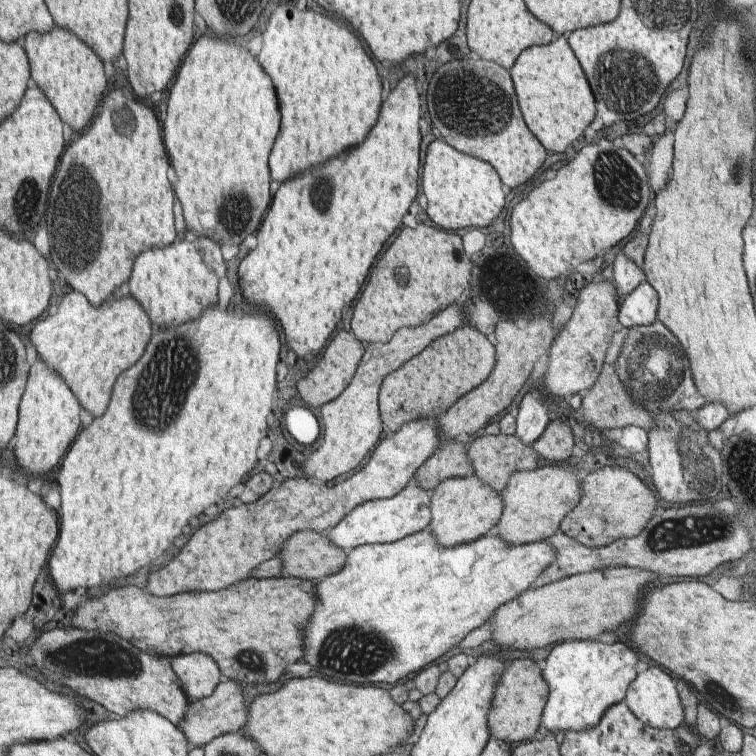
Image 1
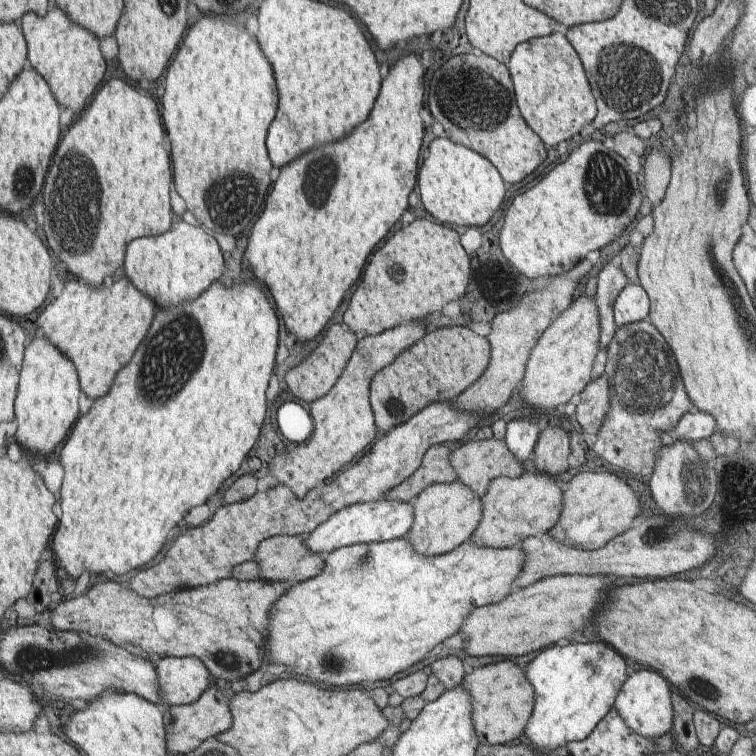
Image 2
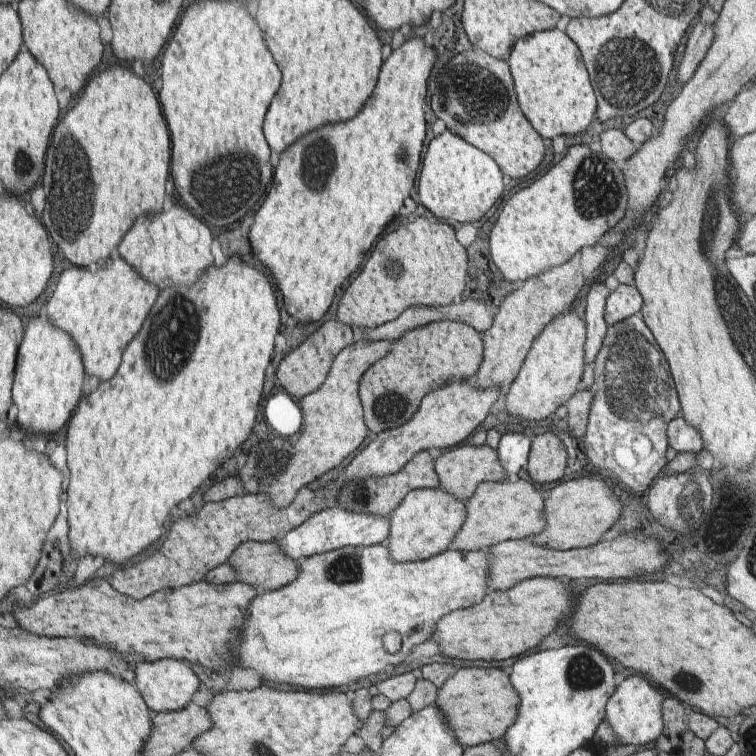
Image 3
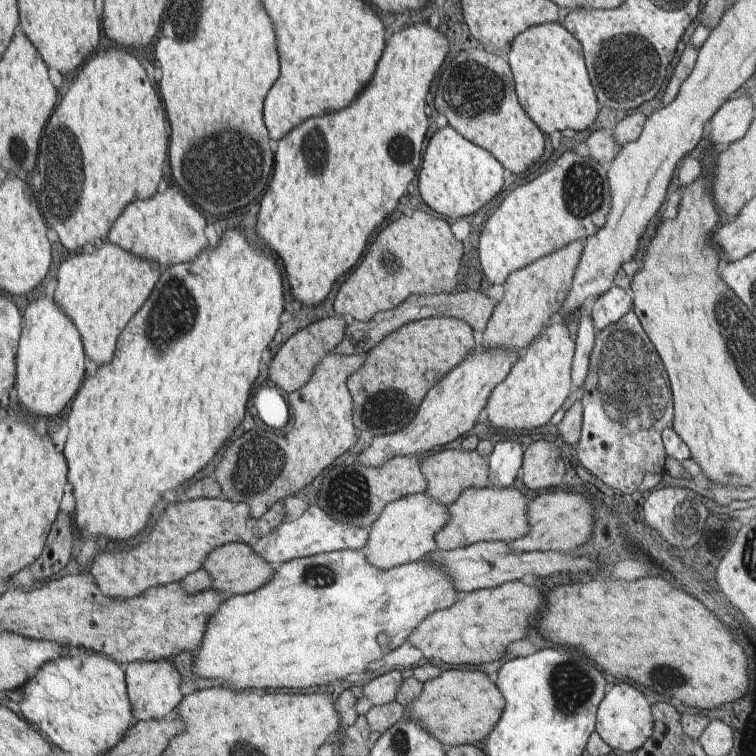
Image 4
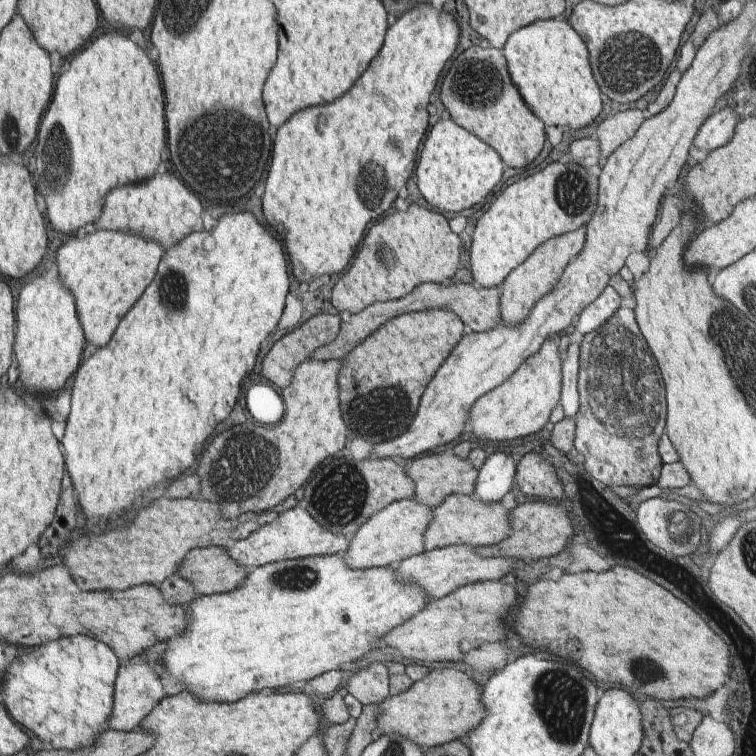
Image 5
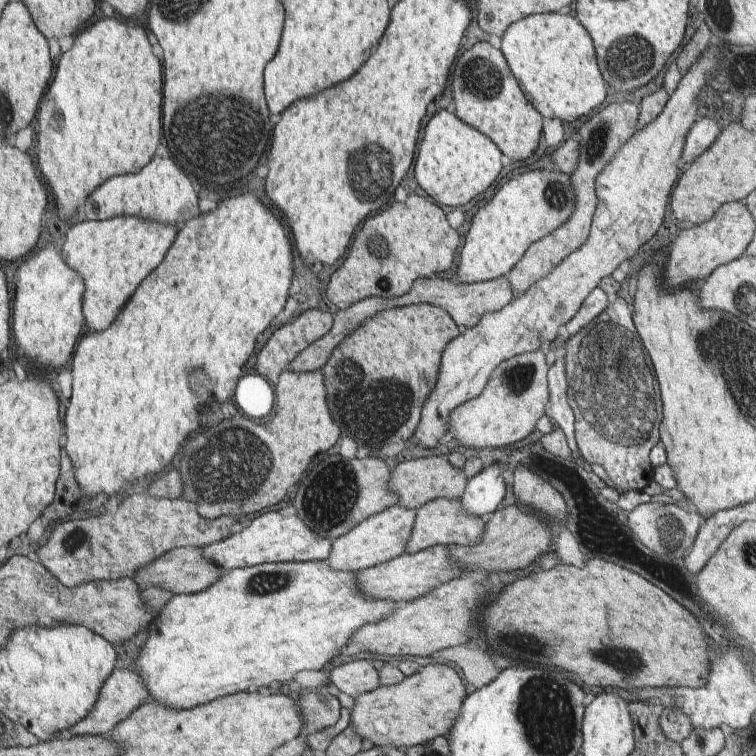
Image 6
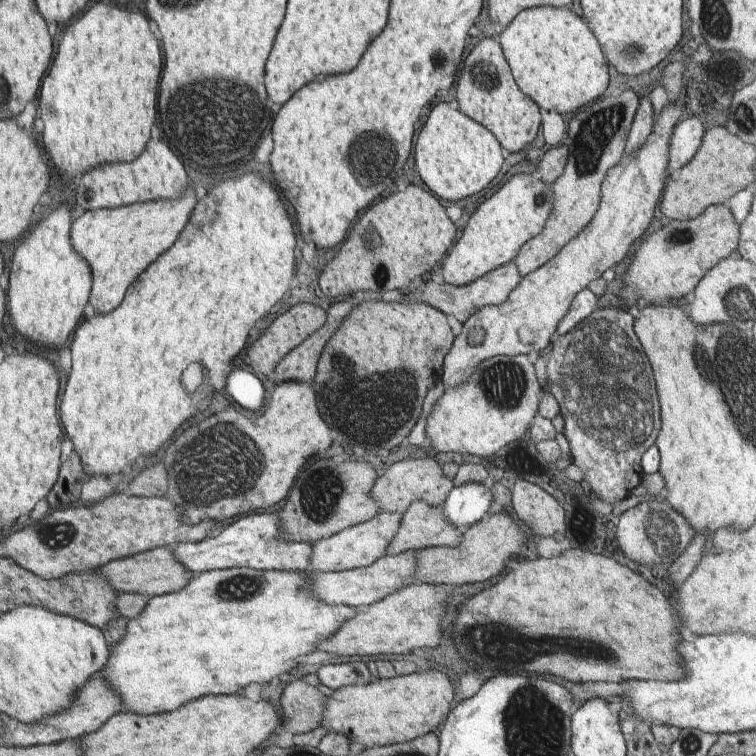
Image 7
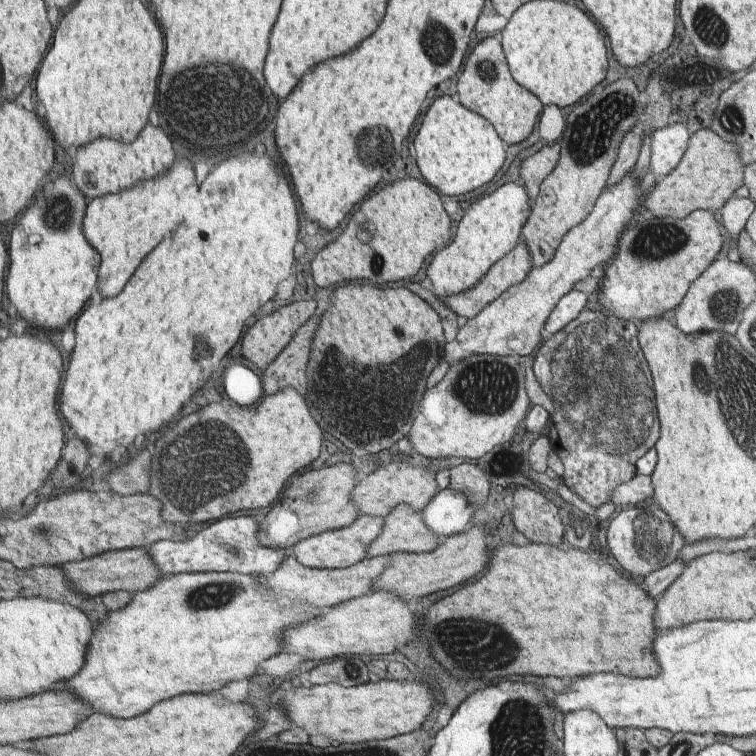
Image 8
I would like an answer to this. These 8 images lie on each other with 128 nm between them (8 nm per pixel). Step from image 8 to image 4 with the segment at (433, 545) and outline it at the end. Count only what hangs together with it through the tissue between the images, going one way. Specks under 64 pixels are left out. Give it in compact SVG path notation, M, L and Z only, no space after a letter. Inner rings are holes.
M513 486L466 489L448 508L450 522L436 534L437 548L444 551L465 548L483 541L510 542L524 537L532 529L528 520L528 500Z

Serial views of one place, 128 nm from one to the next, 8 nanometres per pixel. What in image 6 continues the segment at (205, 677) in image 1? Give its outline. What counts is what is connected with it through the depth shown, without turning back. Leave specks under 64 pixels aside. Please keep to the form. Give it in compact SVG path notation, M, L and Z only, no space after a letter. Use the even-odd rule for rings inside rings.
M114 670L114 673L104 682L104 686L100 690L100 700L93 707L89 716L62 731L61 734L58 734L58 738L66 739L83 735L110 736L120 722L124 721L135 709L140 708L149 699L148 687L145 686L140 675L132 672L132 670Z

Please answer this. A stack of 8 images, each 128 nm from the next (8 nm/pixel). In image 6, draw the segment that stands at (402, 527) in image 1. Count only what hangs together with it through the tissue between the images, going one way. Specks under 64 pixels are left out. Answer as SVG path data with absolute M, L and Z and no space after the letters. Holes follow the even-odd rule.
M266 512L254 518L242 532L234 532L230 537L202 547L201 550L209 562L226 572L265 563L324 561L332 552L332 540L321 538L296 514L286 518L280 512Z

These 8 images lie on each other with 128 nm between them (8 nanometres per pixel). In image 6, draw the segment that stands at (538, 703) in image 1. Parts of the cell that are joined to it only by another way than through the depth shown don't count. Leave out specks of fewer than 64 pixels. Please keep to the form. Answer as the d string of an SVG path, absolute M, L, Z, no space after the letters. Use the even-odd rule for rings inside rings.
M428 664L399 684L380 685L374 691L354 697L348 726L361 740L369 740L376 747L422 745L448 734L460 717L464 696L464 684L454 668Z

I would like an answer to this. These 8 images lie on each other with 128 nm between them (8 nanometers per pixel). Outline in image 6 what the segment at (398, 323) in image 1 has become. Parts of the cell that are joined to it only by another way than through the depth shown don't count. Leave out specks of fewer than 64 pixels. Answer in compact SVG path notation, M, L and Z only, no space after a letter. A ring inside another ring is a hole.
M410 193L406 202L396 202L366 220L350 256L330 278L327 300L339 309L346 309L370 296L400 297L418 279L434 278L435 274L448 270L458 244L460 236L448 224L442 208L424 196Z

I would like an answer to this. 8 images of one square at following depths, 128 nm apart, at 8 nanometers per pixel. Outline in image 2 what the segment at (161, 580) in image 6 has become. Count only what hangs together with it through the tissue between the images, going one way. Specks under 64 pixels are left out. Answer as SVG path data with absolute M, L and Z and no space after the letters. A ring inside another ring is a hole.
M302 535L269 538L262 542L255 561L262 570L260 578L292 584L316 578L326 566L325 555L310 550Z

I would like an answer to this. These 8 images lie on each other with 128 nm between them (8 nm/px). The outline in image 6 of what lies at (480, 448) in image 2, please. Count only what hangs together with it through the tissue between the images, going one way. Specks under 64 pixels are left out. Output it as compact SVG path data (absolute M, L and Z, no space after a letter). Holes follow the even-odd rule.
M446 455L430 456L411 460L396 460L391 465L390 488L400 496L398 505L411 510L417 510L435 499L458 499L465 492L468 484L468 476L463 470L451 466Z

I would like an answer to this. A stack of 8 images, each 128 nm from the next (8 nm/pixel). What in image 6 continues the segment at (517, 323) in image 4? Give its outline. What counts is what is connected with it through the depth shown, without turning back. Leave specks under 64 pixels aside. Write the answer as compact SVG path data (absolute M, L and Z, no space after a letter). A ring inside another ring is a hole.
M625 100L598 110L580 126L576 135L580 157L577 168L569 176L572 179L573 190L576 191L576 210L564 225L540 241L534 242L521 261L508 273L514 297L522 295L543 277L548 276L564 258L587 242L598 205L597 179L605 171L605 167L617 156L618 150L621 150L622 146L625 146L625 143L629 142L630 138L633 138L633 135L638 132L638 120L638 106Z

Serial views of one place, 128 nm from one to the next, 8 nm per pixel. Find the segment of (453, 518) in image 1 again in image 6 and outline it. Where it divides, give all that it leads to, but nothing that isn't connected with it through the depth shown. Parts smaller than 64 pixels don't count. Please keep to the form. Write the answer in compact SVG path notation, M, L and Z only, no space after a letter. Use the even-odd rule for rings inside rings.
M398 504L392 506L382 513L366 518L366 521L350 530L350 533L332 540L332 552L326 562L333 570L356 573L390 561L404 554L412 538L415 522L416 510L400 507Z

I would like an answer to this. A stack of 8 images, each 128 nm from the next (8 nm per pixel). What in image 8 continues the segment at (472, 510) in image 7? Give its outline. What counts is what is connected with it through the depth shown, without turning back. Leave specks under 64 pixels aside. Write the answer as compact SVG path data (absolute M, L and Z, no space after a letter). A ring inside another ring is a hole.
M450 488L439 491L438 496L421 510L426 526L442 538L466 531L466 524L472 518L468 497Z

